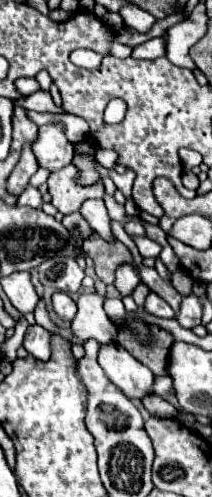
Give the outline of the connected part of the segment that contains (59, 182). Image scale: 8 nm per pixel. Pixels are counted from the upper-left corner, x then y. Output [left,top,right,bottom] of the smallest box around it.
[48,164,104,214]

